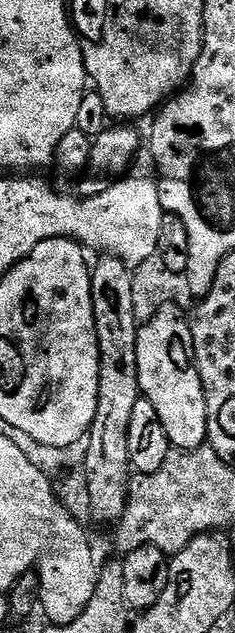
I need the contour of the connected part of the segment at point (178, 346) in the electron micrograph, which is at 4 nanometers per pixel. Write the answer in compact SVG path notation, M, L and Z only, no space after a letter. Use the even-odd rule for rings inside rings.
M165 303L150 321L144 322L137 331L137 354L139 355L139 387L144 400L159 411L159 423L167 431L170 446L177 451L200 449L207 441L207 399L201 376L192 355L193 340L189 330L189 317L181 314L177 305Z

